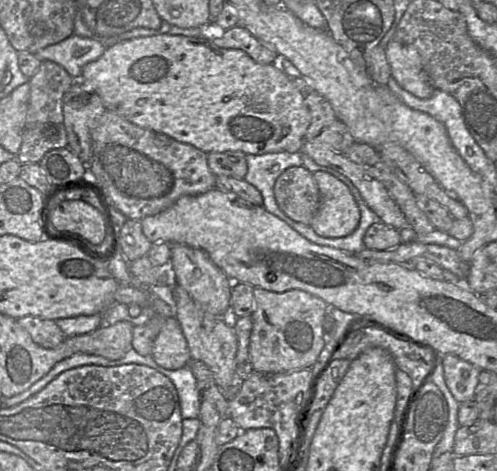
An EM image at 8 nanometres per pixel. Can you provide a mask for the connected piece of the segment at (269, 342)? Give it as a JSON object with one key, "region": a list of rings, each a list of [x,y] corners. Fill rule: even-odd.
{"region":[[[254,288],[254,311],[249,342],[253,370],[284,373],[311,368],[325,346],[323,319],[328,305],[322,299],[299,289],[276,293]]]}

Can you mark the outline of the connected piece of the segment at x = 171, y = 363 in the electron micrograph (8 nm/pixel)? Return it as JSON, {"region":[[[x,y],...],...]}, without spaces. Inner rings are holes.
{"region":[[[175,316],[166,319],[154,340],[151,356],[168,370],[178,370],[190,363],[189,347]]]}

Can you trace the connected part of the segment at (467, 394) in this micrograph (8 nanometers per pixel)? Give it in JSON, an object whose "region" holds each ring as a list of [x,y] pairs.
{"region":[[[454,354],[442,355],[444,377],[449,390],[459,402],[474,399],[478,390],[479,367]]]}

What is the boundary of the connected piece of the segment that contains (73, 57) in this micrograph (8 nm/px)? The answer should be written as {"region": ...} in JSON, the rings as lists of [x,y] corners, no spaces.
{"region":[[[72,34],[65,40],[47,46],[34,55],[42,61],[52,61],[63,67],[75,80],[80,79],[83,67],[98,59],[106,48],[95,38]]]}

